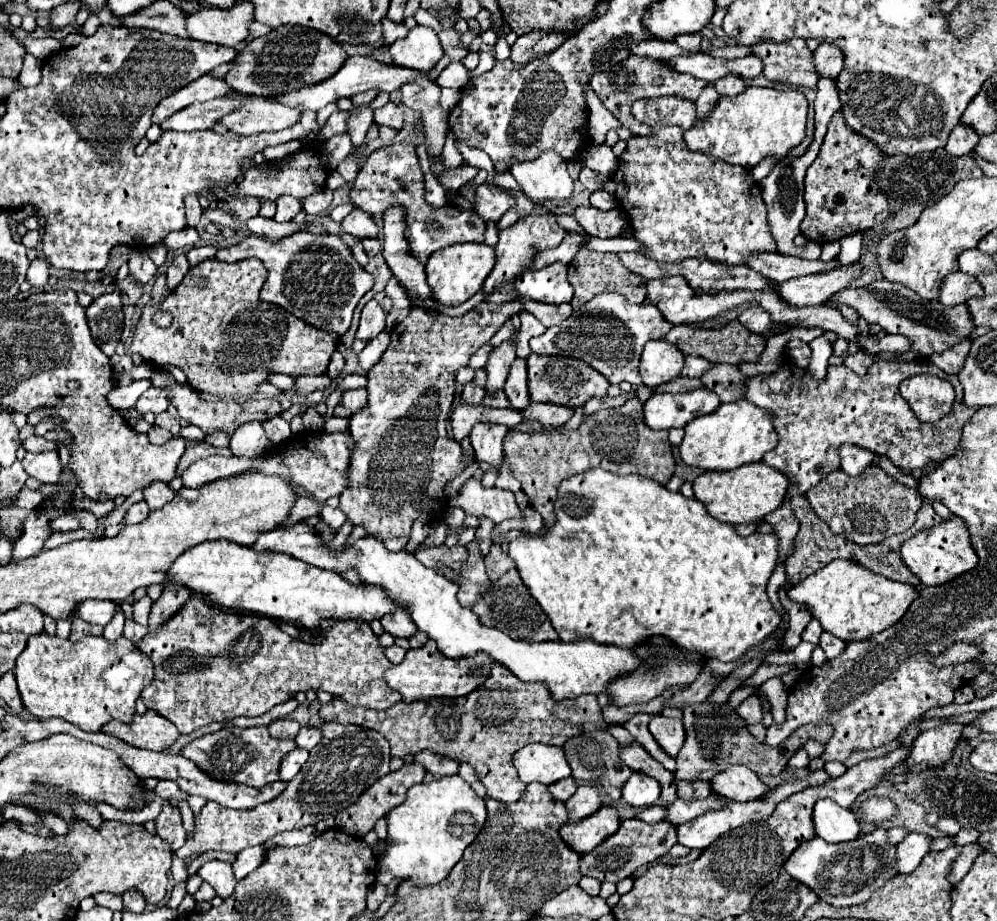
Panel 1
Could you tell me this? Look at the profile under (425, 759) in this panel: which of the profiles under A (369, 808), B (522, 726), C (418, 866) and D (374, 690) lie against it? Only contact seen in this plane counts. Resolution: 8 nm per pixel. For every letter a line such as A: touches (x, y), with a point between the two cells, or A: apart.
A: touches (421, 765)
B: touches (440, 754)
C: touches (446, 776)
D: apart

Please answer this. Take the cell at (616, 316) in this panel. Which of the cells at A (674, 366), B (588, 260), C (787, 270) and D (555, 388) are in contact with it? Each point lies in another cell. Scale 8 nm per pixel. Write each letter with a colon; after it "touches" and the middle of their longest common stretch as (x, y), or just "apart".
A: touches (639, 362)
B: touches (614, 292)
C: apart
D: touches (577, 359)

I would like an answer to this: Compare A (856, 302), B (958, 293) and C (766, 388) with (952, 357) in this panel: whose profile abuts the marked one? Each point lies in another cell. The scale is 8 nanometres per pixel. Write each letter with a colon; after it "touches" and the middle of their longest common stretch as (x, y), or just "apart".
A: touches (947, 348)
B: apart
C: touches (940, 368)

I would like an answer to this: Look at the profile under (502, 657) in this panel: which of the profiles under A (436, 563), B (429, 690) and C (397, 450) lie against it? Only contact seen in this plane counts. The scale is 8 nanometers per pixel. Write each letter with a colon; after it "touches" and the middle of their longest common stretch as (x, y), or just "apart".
A: touches (445, 577)
B: touches (461, 656)
C: touches (384, 542)

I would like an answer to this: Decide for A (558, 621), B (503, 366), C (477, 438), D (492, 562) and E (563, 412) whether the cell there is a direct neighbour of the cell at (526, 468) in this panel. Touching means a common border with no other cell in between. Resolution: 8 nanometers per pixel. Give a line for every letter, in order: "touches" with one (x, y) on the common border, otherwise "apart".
A: touches (603, 469)
B: apart
C: touches (503, 442)
D: apart
E: touches (551, 425)

